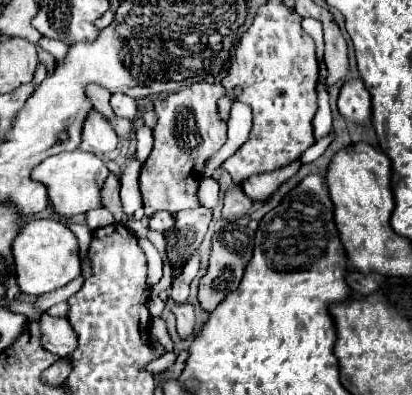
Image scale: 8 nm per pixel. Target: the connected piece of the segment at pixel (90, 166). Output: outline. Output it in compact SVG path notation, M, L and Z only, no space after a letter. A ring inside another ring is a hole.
M73 149L71 153L51 155L47 157L47 161L41 161L31 171L31 179L41 181L47 187L51 209L57 215L73 217L73 215L83 215L89 209L101 207L101 187L103 187L107 173L109 173L107 165L103 163L101 157L83 153L81 149Z

